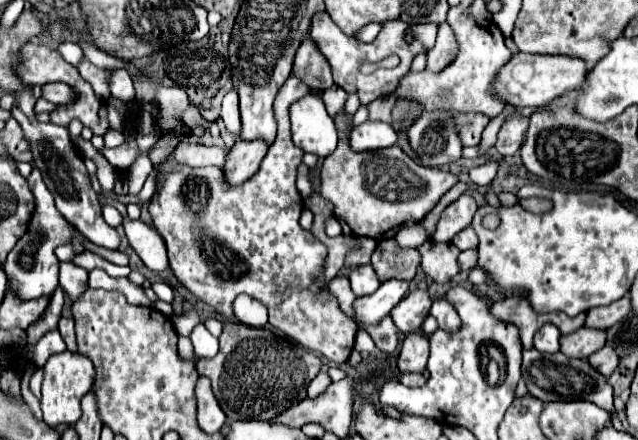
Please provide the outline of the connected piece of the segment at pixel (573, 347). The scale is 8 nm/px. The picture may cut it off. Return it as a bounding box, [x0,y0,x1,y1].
[561,327,607,359]

